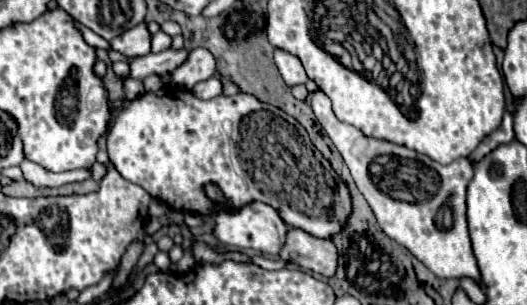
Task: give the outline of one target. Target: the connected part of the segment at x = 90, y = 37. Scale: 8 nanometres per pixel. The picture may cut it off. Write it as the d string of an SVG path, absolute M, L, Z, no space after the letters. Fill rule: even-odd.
M75 22L75 28L83 34L83 38L85 38L85 42L89 44L89 46L95 46L95 48L101 48L101 50L107 50L109 48L109 42L107 40L103 40L101 36L97 36L95 32L91 32L91 30L87 30L85 26L81 26L79 22Z

